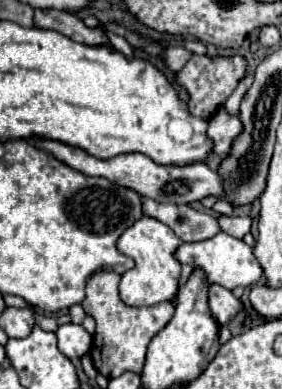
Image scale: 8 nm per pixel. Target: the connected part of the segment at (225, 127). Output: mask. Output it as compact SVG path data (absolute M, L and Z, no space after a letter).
M219 107L217 115L209 121L209 129L207 129L207 137L213 143L213 151L219 157L227 155L231 141L235 135L239 135L239 131L241 131L239 117L231 117L231 115L227 115L225 107Z

